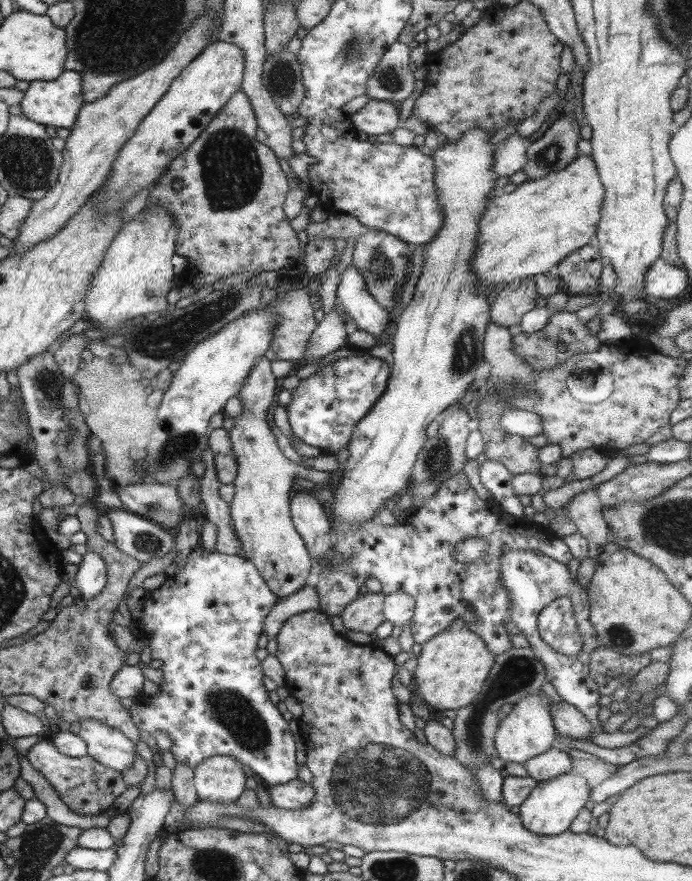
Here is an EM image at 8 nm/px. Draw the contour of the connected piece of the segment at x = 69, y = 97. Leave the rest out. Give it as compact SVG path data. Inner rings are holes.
M65 70L54 80L31 82L20 105L23 116L38 124L71 129L84 103L81 76L73 70Z

